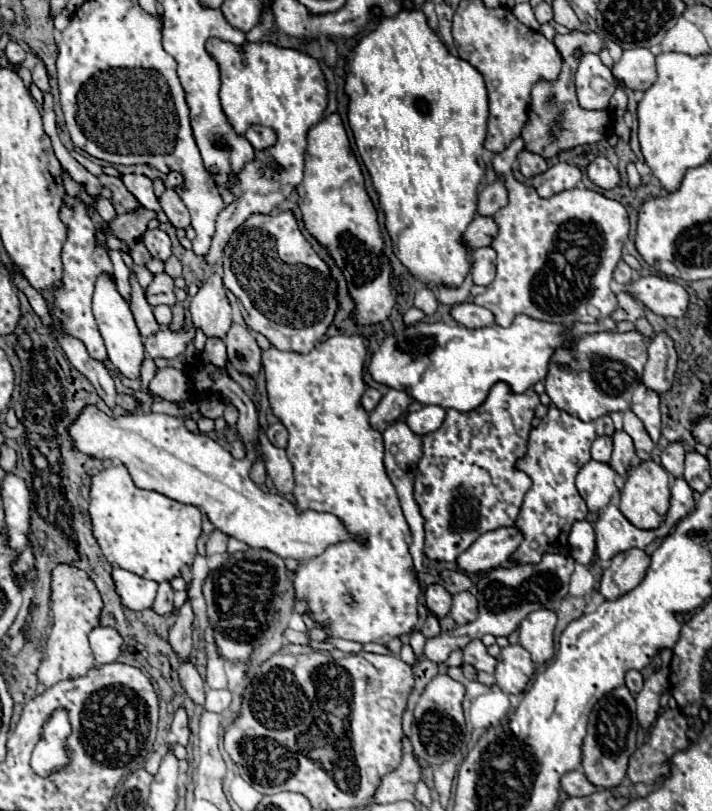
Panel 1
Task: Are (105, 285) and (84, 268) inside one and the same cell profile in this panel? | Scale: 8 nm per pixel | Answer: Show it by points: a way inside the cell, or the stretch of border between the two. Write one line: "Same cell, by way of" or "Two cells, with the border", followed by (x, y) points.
Two cells, with the border (108, 359), (104, 339), (98, 330), (98, 325), (93, 315), (92, 304), (95, 283), (100, 274), (110, 273), (112, 275)

